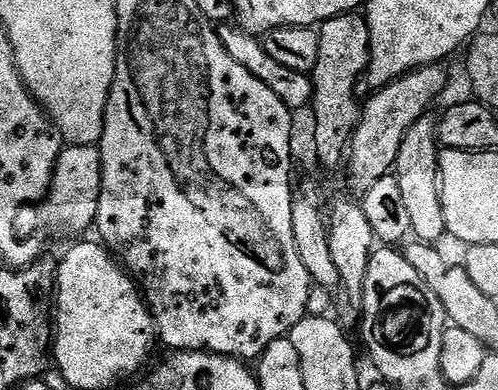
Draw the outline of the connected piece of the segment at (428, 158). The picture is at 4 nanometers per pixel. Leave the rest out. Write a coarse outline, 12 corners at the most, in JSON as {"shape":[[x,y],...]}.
{"shape":[[438,124],[410,126],[394,162],[415,240],[447,232]]}

